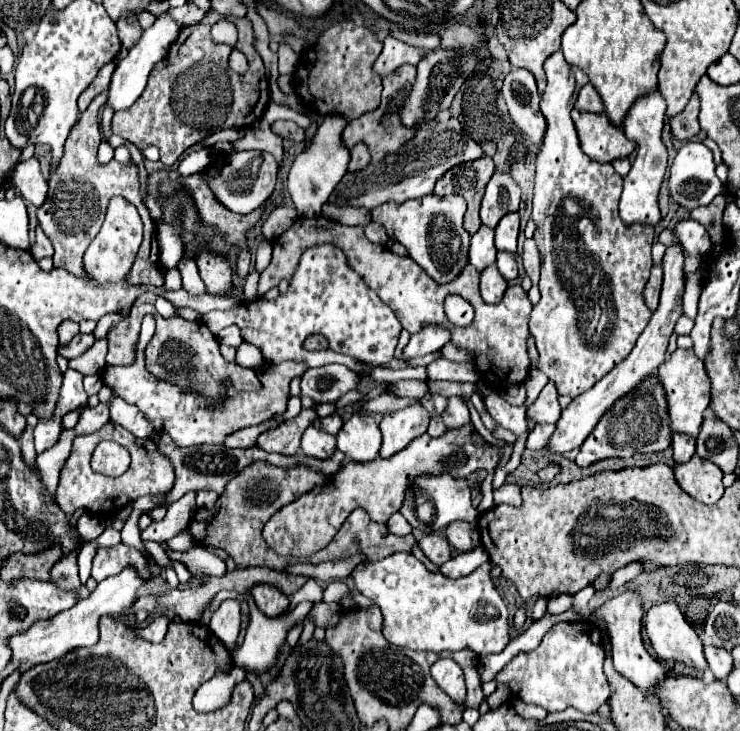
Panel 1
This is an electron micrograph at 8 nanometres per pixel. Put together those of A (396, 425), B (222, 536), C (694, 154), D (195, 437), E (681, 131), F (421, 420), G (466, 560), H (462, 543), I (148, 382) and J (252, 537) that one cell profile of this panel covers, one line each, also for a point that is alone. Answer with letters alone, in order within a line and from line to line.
A F
B J
C
D I
E
G
H

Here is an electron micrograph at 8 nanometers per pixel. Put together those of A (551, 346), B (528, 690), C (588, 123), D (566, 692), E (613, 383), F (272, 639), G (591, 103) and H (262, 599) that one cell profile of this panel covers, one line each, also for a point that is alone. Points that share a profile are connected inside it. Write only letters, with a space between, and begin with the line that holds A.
A
B D
C
E
F
G
H

